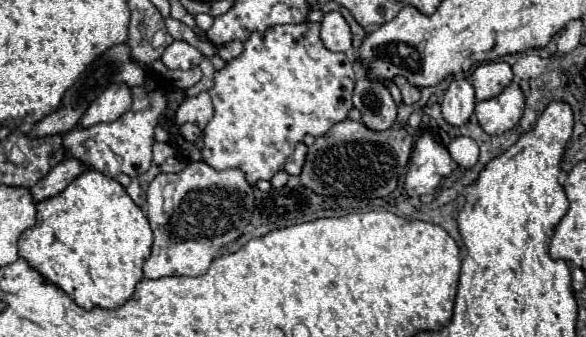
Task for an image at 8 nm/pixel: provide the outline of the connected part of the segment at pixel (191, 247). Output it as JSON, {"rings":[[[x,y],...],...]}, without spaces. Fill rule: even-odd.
{"rings":[[[204,160],[190,162],[182,172],[160,174],[150,182],[144,212],[154,232],[154,246],[144,264],[144,276],[152,280],[160,276],[202,276],[218,256],[218,250],[234,242],[250,224],[254,186],[250,186],[240,168],[214,170]],[[168,182],[176,184],[170,210],[166,210],[162,198]]]}

